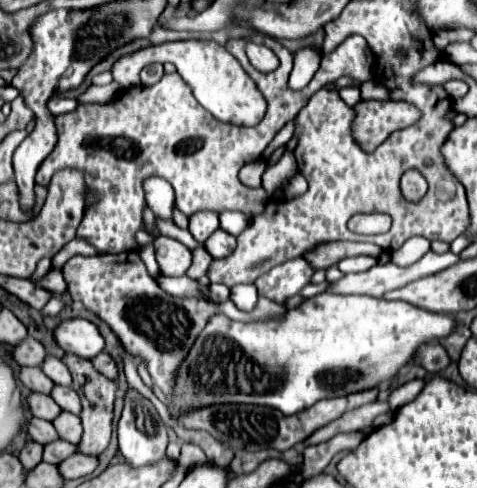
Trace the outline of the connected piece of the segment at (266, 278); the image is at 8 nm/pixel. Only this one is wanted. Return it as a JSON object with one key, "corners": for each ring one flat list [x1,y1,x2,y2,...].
{"corners":[[298,257,270,269,258,277,254,285,258,289,258,295,264,295,276,303,284,303,284,299,296,295,304,285,310,283,312,273,314,269,302,257]]}

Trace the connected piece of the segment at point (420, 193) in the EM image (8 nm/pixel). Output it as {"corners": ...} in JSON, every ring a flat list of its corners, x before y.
{"corners":[[410,169,402,175,402,181,400,181,400,191,404,193,404,199,408,201,420,201,424,195,426,195,426,179,422,177,422,174,415,169]]}

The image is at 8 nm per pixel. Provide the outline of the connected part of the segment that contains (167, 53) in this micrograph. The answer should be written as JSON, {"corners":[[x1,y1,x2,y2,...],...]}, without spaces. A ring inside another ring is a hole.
{"corners":[[184,39,184,41,166,41,166,43,160,43,160,45,150,45,150,47,144,47,144,49,138,49,134,53,128,53,128,55,120,57,112,65,110,73,120,87,128,89,128,87,134,87,136,83,140,83,138,73,146,65,166,63,166,61,170,61,178,69,180,77,190,85,198,103,208,113,212,113,218,121,252,127,252,125,260,123,260,119,264,117,266,99,260,95,260,89,248,77,248,73,242,69,242,65,226,51,226,47,212,41,212,39,208,39,208,41]]}

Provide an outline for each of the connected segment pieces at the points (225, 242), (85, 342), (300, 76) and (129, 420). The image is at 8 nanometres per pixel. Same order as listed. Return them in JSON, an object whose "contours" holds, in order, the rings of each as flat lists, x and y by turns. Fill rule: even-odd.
{"contours":[[[216,229,214,235,206,239,204,247,214,259,220,259,220,257,230,255,236,249,236,237,226,233,226,231,222,231,222,229]],[[64,319,54,329,56,343,72,355,92,359,100,351,104,351,104,339,98,333,96,325,86,319]],[[304,47,294,53,294,69,290,75,290,87,292,89,303,89,310,83,314,73,318,71,322,53,314,47]],[[128,387,124,393,124,409,118,419,118,441,120,441,120,453,134,467,154,463,154,461,162,459,166,453,168,433,166,433,166,427,158,415,158,411,146,397,142,397,132,387]]]}

